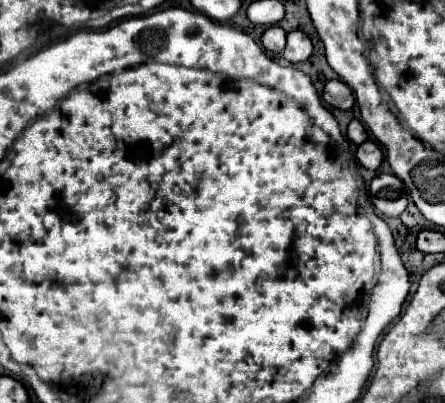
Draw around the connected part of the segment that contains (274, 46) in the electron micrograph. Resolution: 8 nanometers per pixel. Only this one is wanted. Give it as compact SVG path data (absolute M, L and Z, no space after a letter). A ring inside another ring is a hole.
M273 25L273 27L269 27L269 29L263 33L261 43L263 43L263 47L269 49L271 53L283 53L285 43L287 43L285 37L287 37L287 33L285 33L281 27Z

